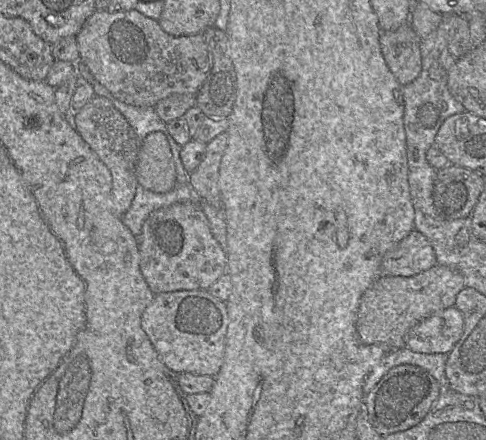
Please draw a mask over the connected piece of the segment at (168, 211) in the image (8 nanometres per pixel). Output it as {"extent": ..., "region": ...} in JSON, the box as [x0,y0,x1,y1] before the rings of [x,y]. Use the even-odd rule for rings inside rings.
{"extent":[138,202,227,294],"region":[[[199,202],[159,208],[146,218],[138,237],[139,267],[153,294],[208,290],[227,270],[227,254],[214,238]]]}

